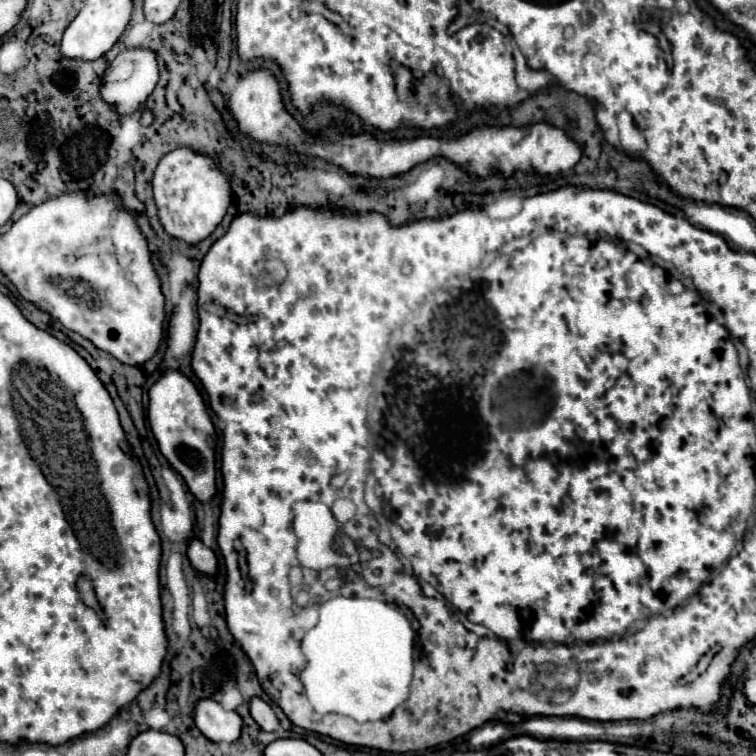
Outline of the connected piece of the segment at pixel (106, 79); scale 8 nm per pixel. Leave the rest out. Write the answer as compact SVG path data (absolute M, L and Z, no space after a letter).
M128 49L122 51L104 71L102 85L100 85L100 97L120 115L130 115L144 107L146 99L154 91L158 83L158 65L156 65L156 53L150 49Z

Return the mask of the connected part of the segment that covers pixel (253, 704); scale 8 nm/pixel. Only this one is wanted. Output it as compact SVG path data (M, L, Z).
M252 697L248 709L250 709L252 719L254 719L264 731L274 731L274 729L280 725L278 719L276 719L276 715L274 715L274 711L270 709L270 705L264 703L260 697Z

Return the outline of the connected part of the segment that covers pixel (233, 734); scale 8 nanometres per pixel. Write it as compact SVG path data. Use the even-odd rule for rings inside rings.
M200 699L194 707L194 723L204 737L214 743L234 743L242 731L242 719L236 711L226 711L212 699Z

